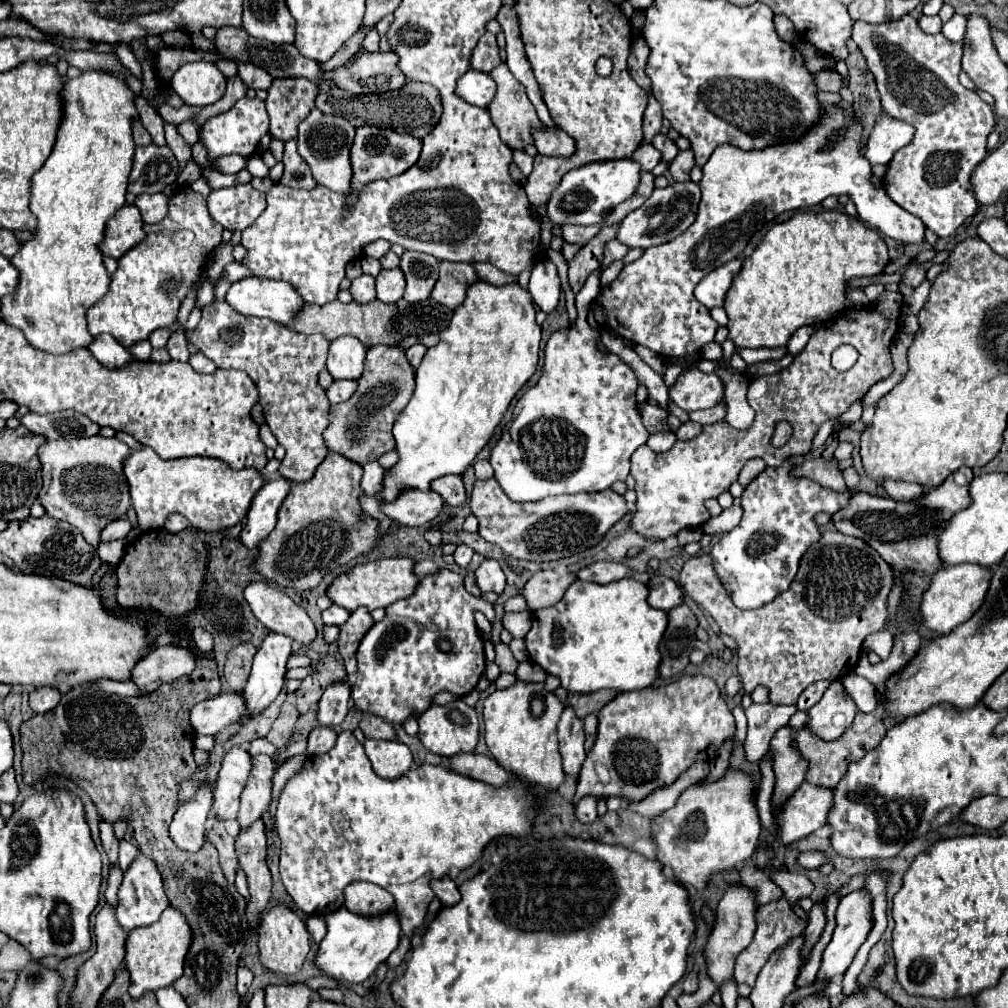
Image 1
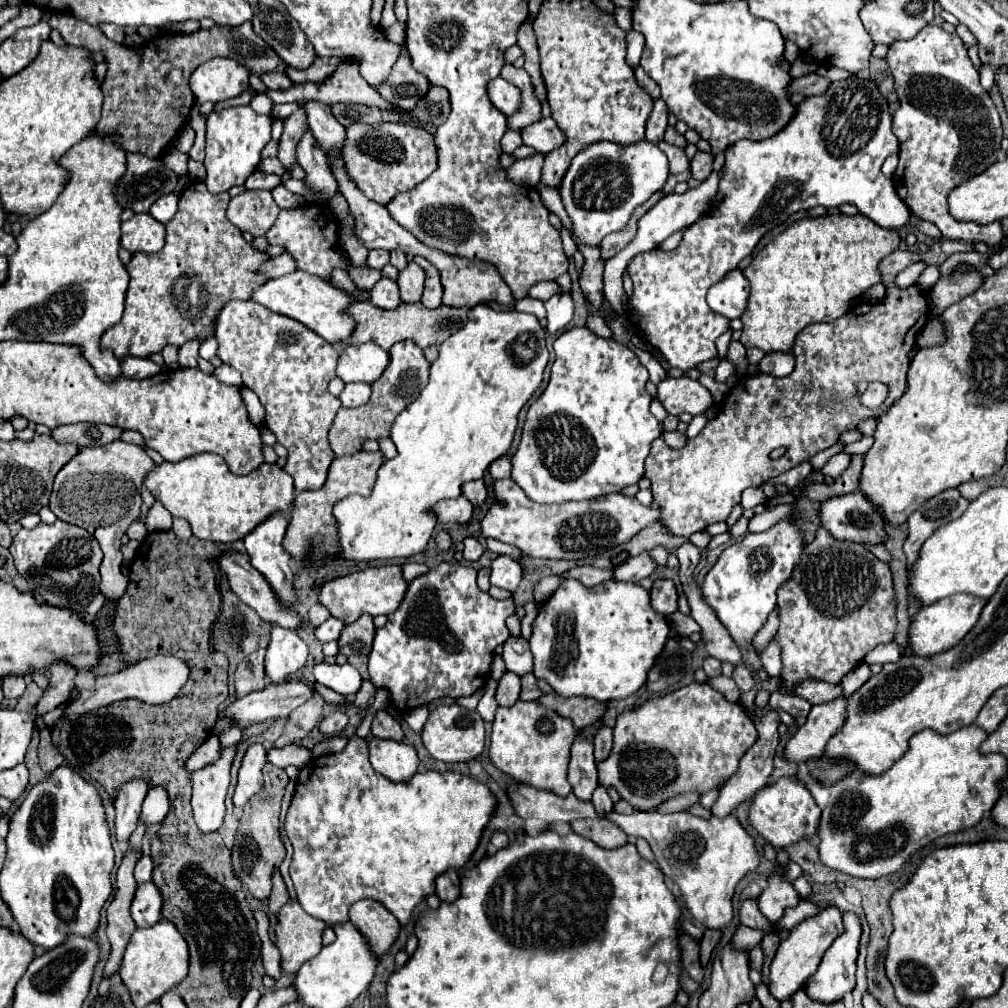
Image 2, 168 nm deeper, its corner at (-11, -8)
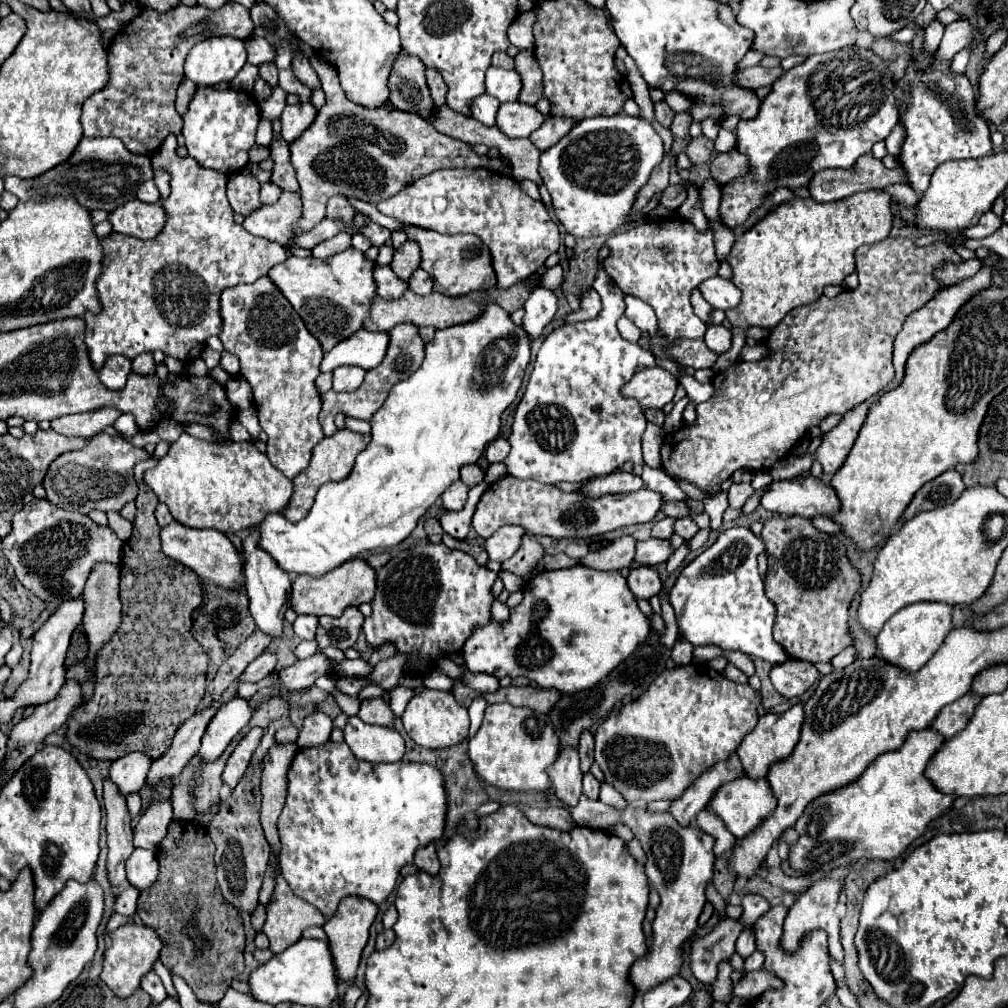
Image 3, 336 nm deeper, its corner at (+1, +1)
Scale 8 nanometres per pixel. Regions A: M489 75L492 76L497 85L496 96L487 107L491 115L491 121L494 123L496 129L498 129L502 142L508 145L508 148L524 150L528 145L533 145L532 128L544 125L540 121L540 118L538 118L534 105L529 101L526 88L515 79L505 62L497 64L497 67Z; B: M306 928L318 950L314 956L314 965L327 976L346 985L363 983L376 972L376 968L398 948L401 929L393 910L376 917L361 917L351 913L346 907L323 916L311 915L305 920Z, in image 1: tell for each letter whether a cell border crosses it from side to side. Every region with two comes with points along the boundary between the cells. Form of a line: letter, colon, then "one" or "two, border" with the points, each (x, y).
A: one
B: two, border (323, 916), (322, 920), (325, 923), (326, 929), (318, 944)

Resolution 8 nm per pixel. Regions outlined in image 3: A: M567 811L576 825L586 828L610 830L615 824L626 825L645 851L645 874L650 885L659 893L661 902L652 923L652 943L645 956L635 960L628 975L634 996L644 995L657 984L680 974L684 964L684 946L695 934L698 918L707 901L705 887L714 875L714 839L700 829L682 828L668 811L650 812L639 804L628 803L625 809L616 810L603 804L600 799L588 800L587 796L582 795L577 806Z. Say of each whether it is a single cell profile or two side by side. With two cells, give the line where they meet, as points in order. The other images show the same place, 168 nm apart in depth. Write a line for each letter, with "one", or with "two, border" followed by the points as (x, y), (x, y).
A: one

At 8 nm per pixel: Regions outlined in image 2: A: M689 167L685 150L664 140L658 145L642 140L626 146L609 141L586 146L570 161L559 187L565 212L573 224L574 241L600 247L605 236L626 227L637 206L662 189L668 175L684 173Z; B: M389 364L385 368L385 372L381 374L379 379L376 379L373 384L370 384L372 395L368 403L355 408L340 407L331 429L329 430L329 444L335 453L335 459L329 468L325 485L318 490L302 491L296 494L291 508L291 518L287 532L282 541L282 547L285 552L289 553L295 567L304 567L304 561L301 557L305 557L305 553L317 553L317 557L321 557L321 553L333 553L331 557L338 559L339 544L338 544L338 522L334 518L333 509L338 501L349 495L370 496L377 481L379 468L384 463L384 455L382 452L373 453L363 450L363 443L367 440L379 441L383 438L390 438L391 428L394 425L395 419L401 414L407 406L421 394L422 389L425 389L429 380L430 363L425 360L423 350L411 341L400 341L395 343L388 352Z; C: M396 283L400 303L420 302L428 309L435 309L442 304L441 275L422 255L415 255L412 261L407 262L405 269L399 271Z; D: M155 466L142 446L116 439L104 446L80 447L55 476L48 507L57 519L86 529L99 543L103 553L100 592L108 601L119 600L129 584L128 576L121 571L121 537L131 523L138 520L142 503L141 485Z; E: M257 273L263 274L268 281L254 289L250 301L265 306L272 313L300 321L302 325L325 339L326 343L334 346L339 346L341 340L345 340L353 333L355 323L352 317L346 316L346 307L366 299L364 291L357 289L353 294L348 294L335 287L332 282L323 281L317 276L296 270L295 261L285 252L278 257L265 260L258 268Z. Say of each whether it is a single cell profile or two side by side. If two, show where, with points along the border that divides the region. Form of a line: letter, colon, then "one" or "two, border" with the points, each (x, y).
A: two, border (658, 145), (666, 156), (670, 173)
B: two, border (363, 451), (349, 454), (335, 456)
C: two, border (412, 261), (416, 262), (424, 270), (425, 277), (420, 301)
D: one
E: two, border (296, 270), (282, 276), (268, 279)

